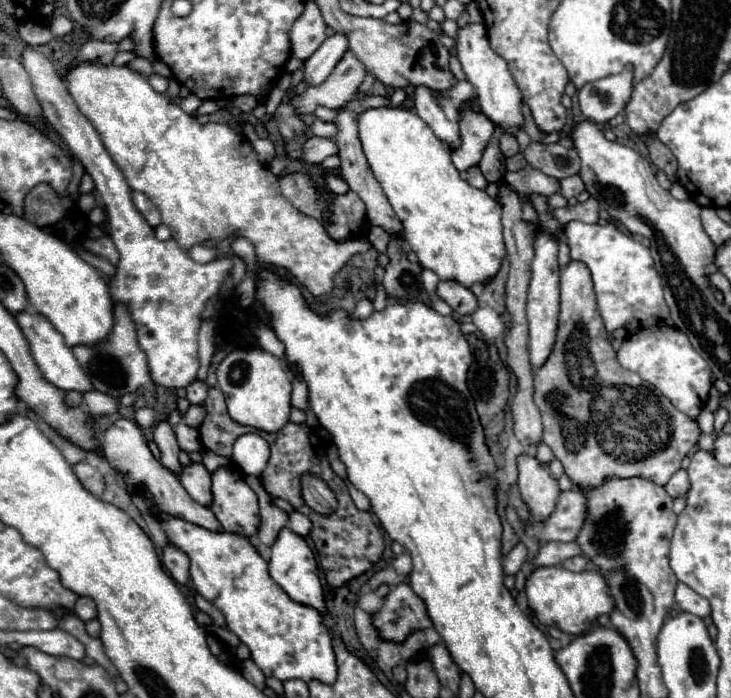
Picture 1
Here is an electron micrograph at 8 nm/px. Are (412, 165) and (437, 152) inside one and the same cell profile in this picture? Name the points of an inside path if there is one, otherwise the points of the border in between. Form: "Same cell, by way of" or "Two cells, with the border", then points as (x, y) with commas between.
Same cell, by way of (429, 163)

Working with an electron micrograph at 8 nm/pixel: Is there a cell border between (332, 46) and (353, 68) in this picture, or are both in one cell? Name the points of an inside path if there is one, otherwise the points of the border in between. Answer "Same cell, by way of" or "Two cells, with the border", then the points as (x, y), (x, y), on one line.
Two cells, with the border (303, 85), (321, 85), (331, 75), (335, 65), (337, 65), (341, 57), (348, 50)

